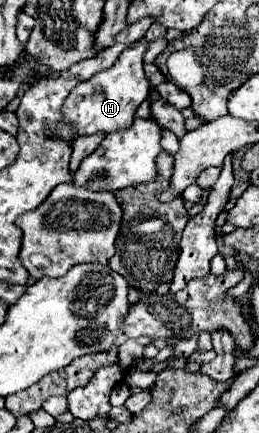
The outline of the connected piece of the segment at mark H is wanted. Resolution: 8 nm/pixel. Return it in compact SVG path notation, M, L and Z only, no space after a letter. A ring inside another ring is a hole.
M136 41L128 49L122 51L118 61L106 69L90 77L88 81L78 83L70 95L66 97L66 103L62 107L62 113L68 123L72 123L78 131L78 135L92 135L98 131L112 133L118 129L126 129L134 121L134 113L140 107L140 103L150 95L150 81L144 73L144 53L148 49L148 41Z

